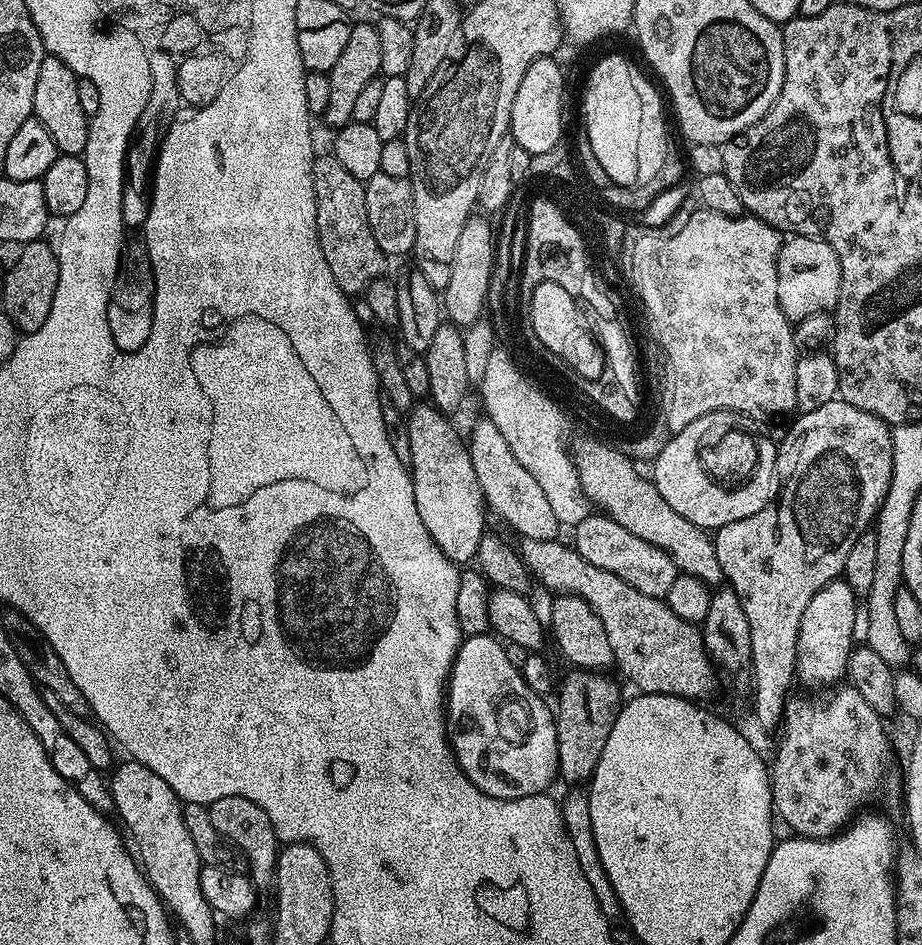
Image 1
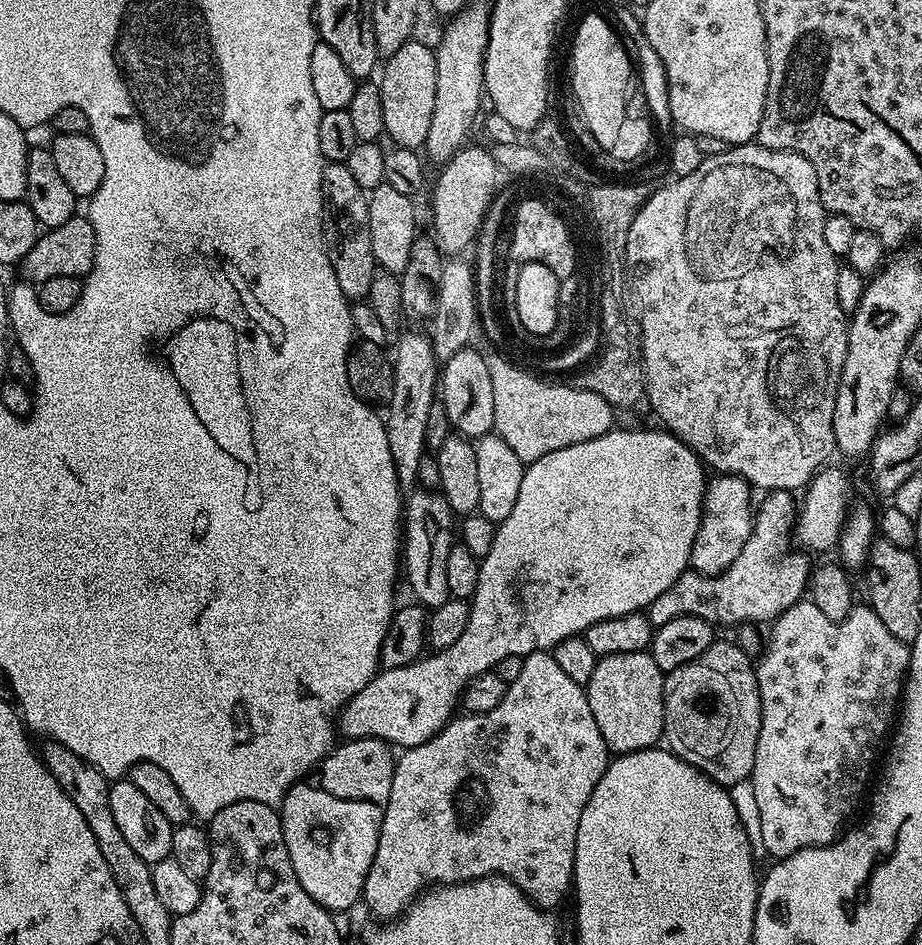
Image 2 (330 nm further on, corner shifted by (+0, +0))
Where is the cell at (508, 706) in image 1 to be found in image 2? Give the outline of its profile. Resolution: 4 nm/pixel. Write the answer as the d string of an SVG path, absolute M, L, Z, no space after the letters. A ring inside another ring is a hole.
M614 426L598 438L590 438L586 442L578 442L574 446L554 450L550 454L538 458L533 464L527 465L514 508L510 511L510 516L500 522L493 531L492 549L480 560L478 586L476 593L470 597L470 618L466 622L466 630L462 630L462 638L458 638L458 642L454 642L449 648L433 651L428 654L432 656L425 655L423 658L415 660L413 664L377 671L375 678L366 682L366 686L362 686L362 690L358 690L358 694L354 694L354 698L347 700L344 707L340 709L339 735L349 740L361 740L364 736L373 736L376 740L387 740L389 745L400 750L418 746L422 742L434 738L434 734L441 732L448 721L453 719L454 713L457 711L455 708L458 708L464 695L464 687L478 674L493 671L496 664L502 662L502 658L525 657L532 652L541 651L545 647L544 640L551 641L553 639L552 632L579 636L591 624L597 624L603 620L613 620L631 612L644 612L650 606L650 602L654 602L654 598L666 594L666 590L670 590L670 586L674 586L674 582L678 582L680 575L689 571L690 568L694 538L700 529L700 520L704 517L704 489L706 487L704 472L706 473L706 468L695 450L683 444L673 432L656 428Z

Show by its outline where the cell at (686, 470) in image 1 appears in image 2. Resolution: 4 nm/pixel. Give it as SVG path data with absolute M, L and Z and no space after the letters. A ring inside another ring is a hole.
M716 474L707 481L704 489L704 517L700 520L700 529L694 538L690 568L693 572L700 572L704 576L721 576L738 558L742 546L752 533L754 523L754 489L740 476Z

